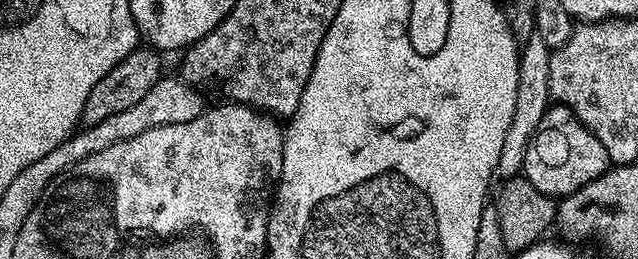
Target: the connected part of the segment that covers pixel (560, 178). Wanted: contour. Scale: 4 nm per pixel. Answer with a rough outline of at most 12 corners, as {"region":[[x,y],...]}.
{"region":[[554,105],[524,153],[522,175],[561,197],[611,166],[604,145]]}

